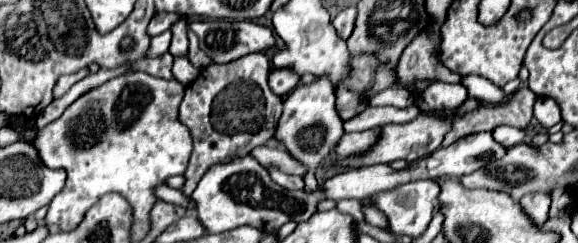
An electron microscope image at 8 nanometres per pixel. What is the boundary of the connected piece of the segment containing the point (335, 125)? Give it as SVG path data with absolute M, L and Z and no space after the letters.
M319 76L311 84L297 84L295 90L287 94L287 98L283 100L283 116L279 120L279 130L275 132L275 138L283 142L283 146L293 158L305 162L309 170L305 178L307 192L319 190L319 184L315 180L315 170L319 162L335 148L341 136L343 136L343 120L339 118L339 114L335 114L335 92L327 76Z

